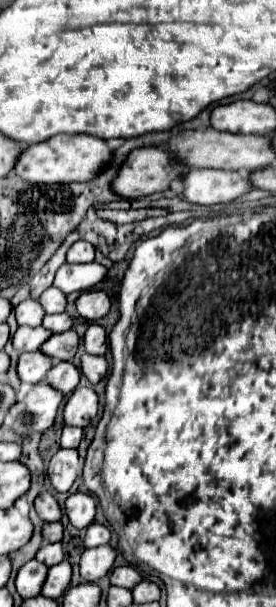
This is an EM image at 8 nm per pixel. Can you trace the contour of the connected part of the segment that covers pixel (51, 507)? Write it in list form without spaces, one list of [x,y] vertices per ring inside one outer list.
[[[43,491],[37,495],[35,499],[35,511],[37,515],[51,523],[51,521],[59,521],[61,519],[61,509],[59,509],[59,503],[55,501],[55,497],[49,493],[49,491]]]

